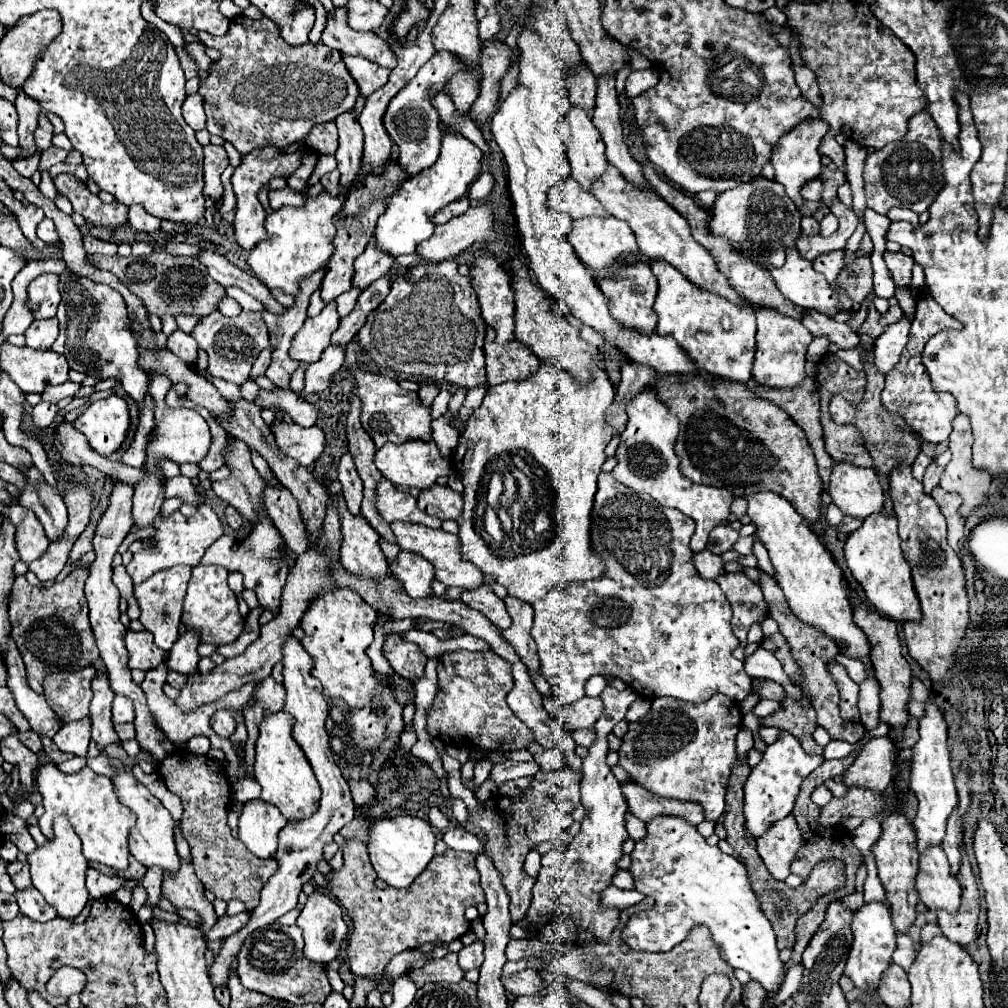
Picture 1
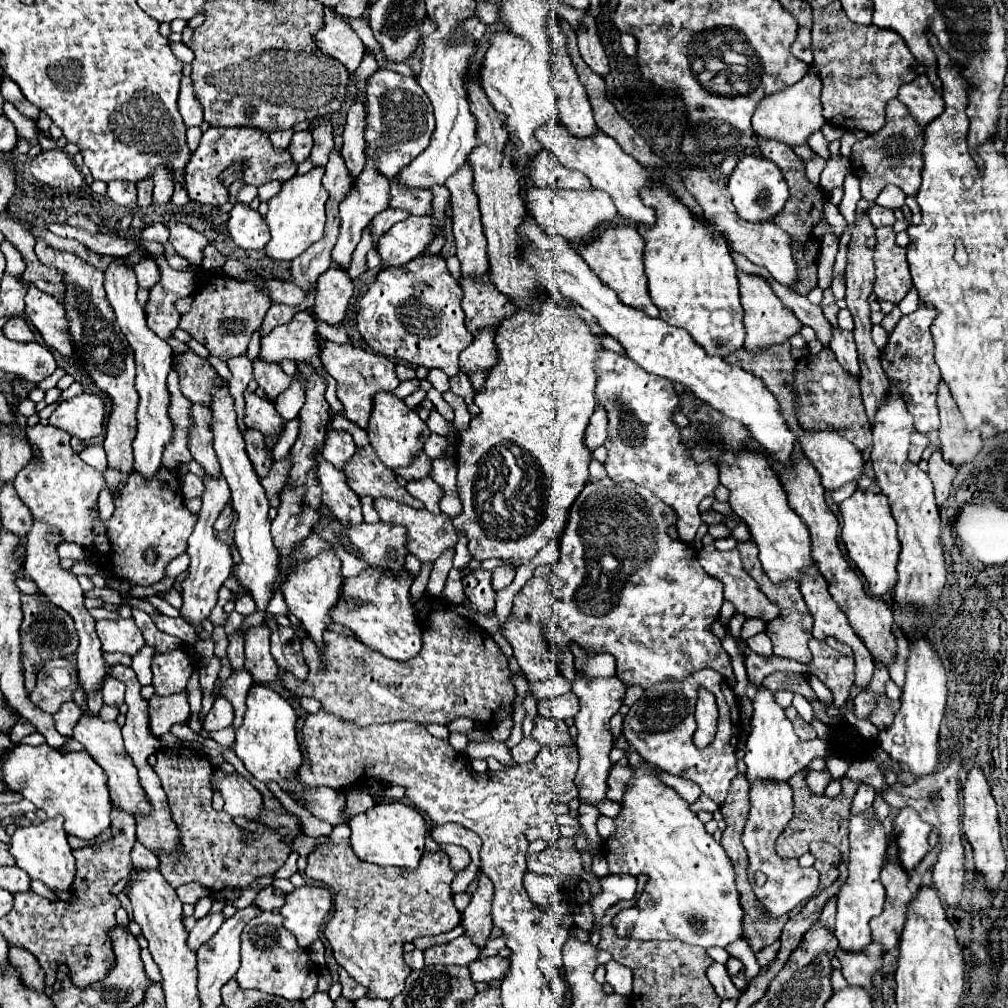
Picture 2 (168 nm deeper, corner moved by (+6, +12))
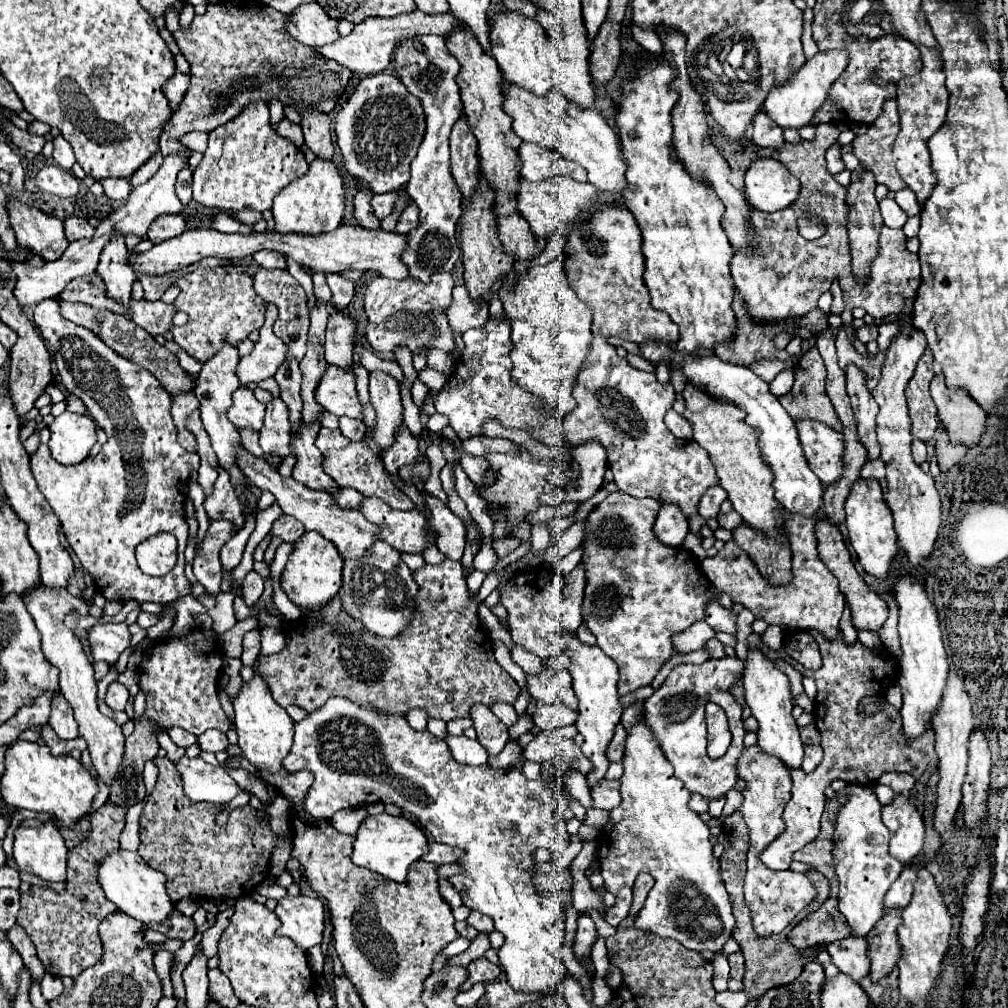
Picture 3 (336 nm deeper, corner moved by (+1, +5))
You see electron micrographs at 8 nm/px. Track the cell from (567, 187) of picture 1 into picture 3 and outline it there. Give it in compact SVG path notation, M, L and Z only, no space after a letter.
M523 142L519 146L519 158L523 160L521 176L529 182L541 182L553 176L571 176L577 182L587 182L587 172L575 164L567 162L563 154L555 154L555 150L543 150L541 146Z

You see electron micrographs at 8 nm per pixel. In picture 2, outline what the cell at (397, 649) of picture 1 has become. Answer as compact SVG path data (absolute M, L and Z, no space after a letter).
M368 567L358 577L344 579L342 603L334 607L334 623L340 623L356 633L356 637L382 655L406 661L420 653L422 627L416 611L410 603L410 585L414 577L402 567L402 571L390 571L384 567Z

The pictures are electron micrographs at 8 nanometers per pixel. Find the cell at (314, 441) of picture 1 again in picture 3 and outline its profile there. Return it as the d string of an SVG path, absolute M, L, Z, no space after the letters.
M237 388L233 394L233 406L227 412L227 418L235 424L237 430L251 428L261 430L263 428L263 412L265 404L261 404L249 388Z

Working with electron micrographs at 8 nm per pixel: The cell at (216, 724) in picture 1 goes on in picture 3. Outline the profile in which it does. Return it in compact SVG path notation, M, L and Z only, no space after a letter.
M207 730L199 736L199 746L201 750L207 750L207 752L219 752L219 750L227 750L229 740L227 740L227 734L221 730Z

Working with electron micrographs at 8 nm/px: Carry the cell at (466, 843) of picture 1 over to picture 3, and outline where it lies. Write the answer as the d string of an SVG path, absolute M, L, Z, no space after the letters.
M431 842L429 844L429 854L423 856L423 860L427 862L435 862L435 864L447 864L447 862L455 862L463 856L463 850L459 846L447 846L441 842Z

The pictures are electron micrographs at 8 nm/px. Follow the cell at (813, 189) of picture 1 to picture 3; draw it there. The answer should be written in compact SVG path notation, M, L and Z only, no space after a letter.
M763 110L755 116L751 140L753 140L759 148L773 148L775 152L779 152L779 150L783 148L783 144L785 144L785 140L783 140L783 130L779 130L779 126L775 126L775 124L763 114Z

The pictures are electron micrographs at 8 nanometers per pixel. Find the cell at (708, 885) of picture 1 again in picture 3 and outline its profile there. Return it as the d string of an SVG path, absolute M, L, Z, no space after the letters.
M637 722L625 742L625 756L623 756L623 776L621 776L621 798L623 802L611 810L611 818L607 826L597 836L597 860L601 864L601 876L605 880L605 888L617 896L617 902L605 912L605 920L611 926L617 926L631 908L631 888L641 872L649 872L655 878L655 886L651 888L645 906L635 918L635 928L645 934L655 934L659 938L673 938L681 942L685 948L695 952L721 952L723 944L731 938L735 928L735 916L731 910L731 898L725 890L721 878L721 864L713 854L713 844L709 840L711 832L709 826L693 812L687 802L691 794L675 778L673 766L667 762L655 738L647 730L645 722Z

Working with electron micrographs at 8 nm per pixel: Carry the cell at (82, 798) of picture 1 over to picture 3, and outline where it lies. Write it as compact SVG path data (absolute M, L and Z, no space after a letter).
M17 740L5 754L5 772L1 776L1 796L11 808L27 808L51 814L61 826L73 828L89 816L99 792L97 778L89 768L71 756L53 756L47 746Z

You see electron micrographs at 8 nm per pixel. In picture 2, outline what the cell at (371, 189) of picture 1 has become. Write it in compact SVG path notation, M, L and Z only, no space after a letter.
M330 267L318 277L316 289L316 315L328 325L338 325L346 317L348 301L352 297L352 281L350 277L338 269Z

